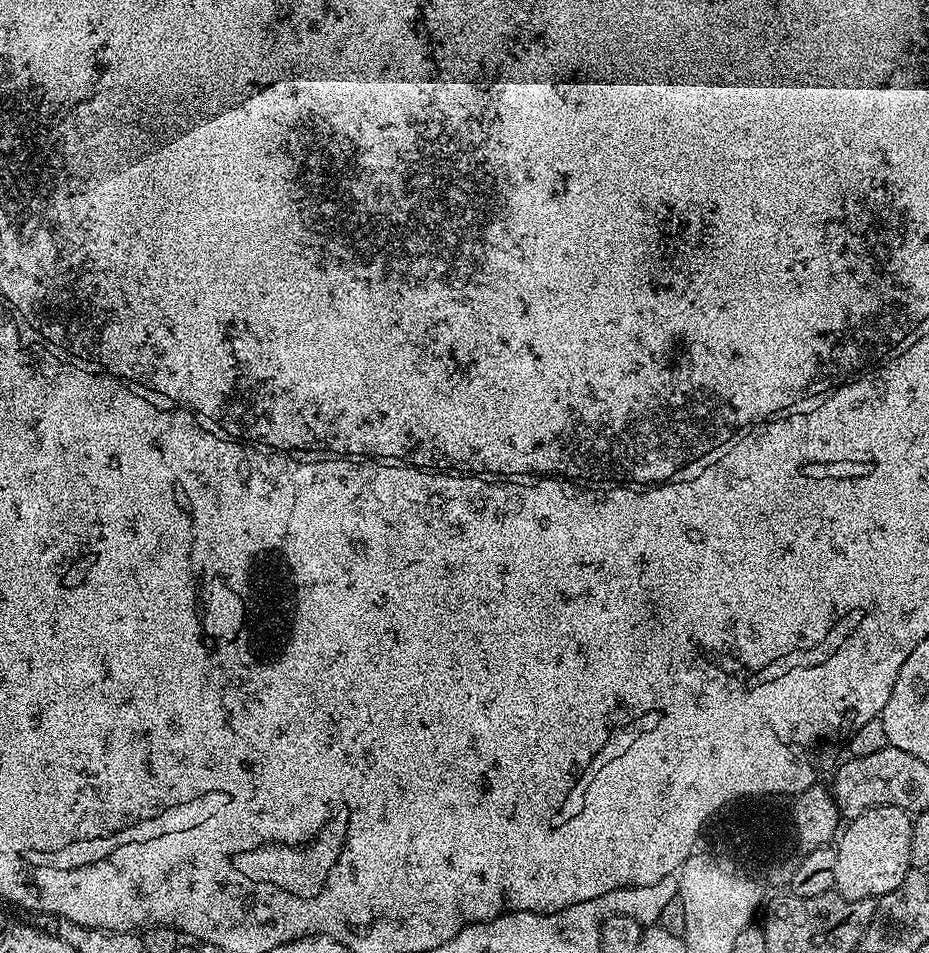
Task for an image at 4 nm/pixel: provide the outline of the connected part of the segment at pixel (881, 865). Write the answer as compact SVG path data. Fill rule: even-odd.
M889 804L851 817L834 844L838 858L834 869L835 891L851 900L871 900L902 886L902 878L906 878L909 868L913 867L910 858L912 821L909 813Z

